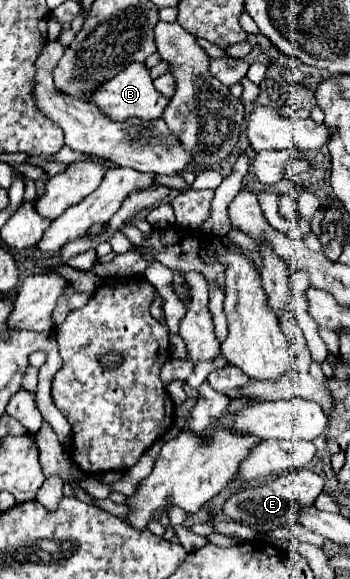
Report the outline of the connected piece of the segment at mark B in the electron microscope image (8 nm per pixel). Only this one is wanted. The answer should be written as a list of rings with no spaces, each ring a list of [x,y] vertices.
[[[129,64],[123,72],[119,72],[117,76],[113,76],[111,80],[103,82],[99,88],[95,88],[95,92],[91,92],[91,96],[87,96],[87,102],[93,102],[97,108],[103,108],[103,112],[107,112],[107,116],[111,116],[111,120],[127,120],[131,116],[137,116],[141,120],[155,120],[163,114],[165,106],[167,106],[167,98],[161,96],[155,86],[151,84],[151,76],[149,70],[145,68],[145,64]]]

